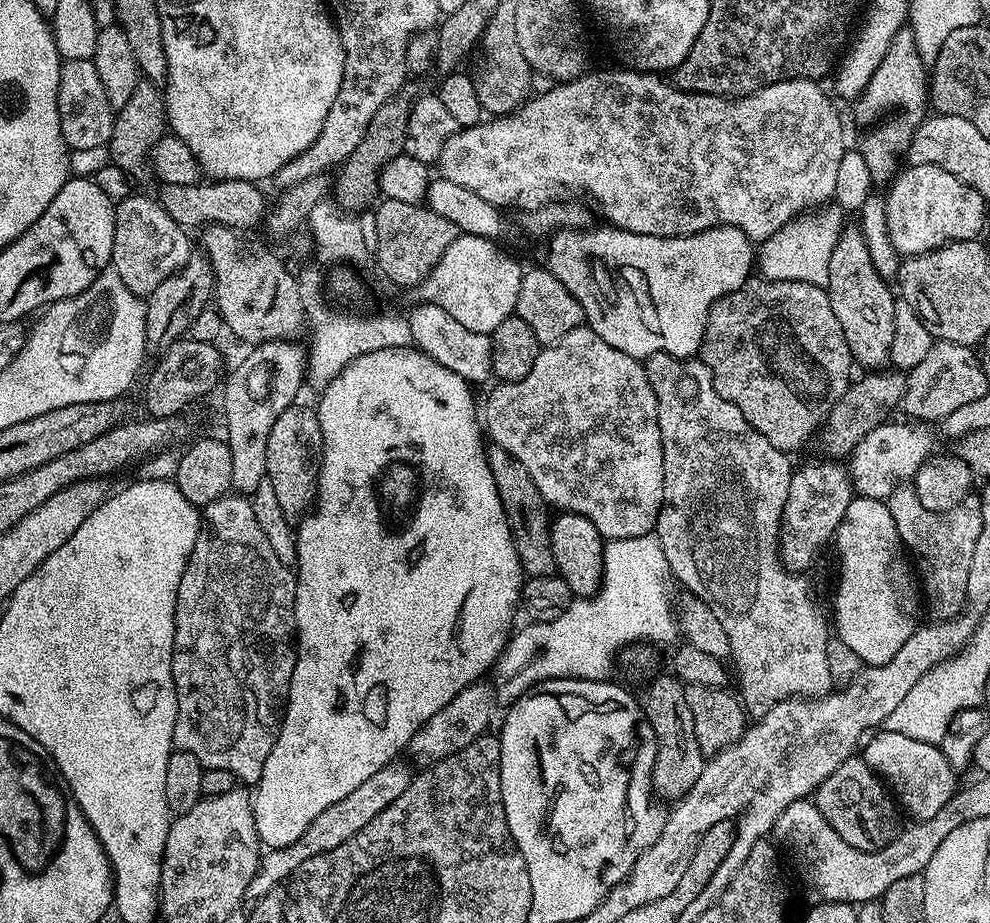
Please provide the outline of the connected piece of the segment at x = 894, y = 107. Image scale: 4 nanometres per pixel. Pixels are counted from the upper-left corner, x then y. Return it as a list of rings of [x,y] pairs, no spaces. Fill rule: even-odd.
[[[902,26],[896,31],[894,42],[890,42],[890,50],[886,50],[882,62],[878,62],[878,70],[874,70],[874,78],[870,78],[865,86],[860,102],[860,116],[864,120],[905,116],[911,122],[916,122],[925,115],[924,107],[927,109],[930,104],[930,72],[922,54],[918,54],[911,27]]]

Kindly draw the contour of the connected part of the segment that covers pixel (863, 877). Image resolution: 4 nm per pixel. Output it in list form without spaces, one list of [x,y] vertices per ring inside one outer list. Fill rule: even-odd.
[[[805,798],[795,800],[779,815],[773,833],[794,852],[809,905],[838,901],[854,906],[873,903],[884,896],[891,883],[912,874],[922,874],[930,864],[934,851],[953,831],[947,804],[930,819],[913,821],[909,825],[903,827],[882,850],[858,850],[826,822],[811,799]]]

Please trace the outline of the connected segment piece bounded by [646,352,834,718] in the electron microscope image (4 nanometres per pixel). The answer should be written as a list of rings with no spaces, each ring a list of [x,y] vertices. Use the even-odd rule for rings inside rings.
[[[659,352],[647,357],[646,367],[648,377],[656,391],[658,402],[658,420],[660,422],[660,433],[664,446],[664,505],[656,519],[654,535],[660,540],[662,550],[666,554],[666,562],[670,566],[673,577],[680,580],[688,587],[687,591],[696,596],[722,622],[726,629],[726,638],[730,638],[732,650],[731,659],[736,660],[736,668],[740,671],[740,692],[739,699],[742,701],[747,715],[752,718],[764,716],[779,700],[791,700],[793,698],[815,698],[825,695],[833,687],[834,681],[830,678],[830,666],[826,663],[826,642],[830,639],[830,624],[824,621],[816,600],[812,597],[812,588],[808,585],[807,575],[800,572],[792,572],[785,568],[784,561],[780,556],[780,538],[784,526],[784,511],[786,510],[786,498],[790,494],[790,478],[794,471],[794,464],[791,464],[789,453],[779,452],[750,422],[746,422],[744,412],[734,406],[725,398],[724,393],[717,392],[712,377],[712,371],[706,367],[703,359],[689,358],[677,360],[676,357]]]

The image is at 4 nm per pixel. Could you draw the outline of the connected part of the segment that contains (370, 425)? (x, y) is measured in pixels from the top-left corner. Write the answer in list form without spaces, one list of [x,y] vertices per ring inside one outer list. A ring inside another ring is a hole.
[[[413,346],[409,348],[378,350],[377,352],[354,358],[319,393],[320,404],[318,403],[316,408],[316,416],[320,420],[324,447],[322,449],[322,463],[318,468],[318,491],[314,510],[309,511],[299,521],[299,524],[301,523],[300,528],[298,524],[294,532],[296,537],[296,563],[294,565],[294,575],[296,577],[296,634],[294,637],[296,641],[296,665],[294,666],[294,674],[290,682],[284,719],[280,721],[280,732],[276,736],[274,750],[270,750],[270,758],[266,758],[266,766],[262,766],[262,774],[258,781],[260,789],[255,789],[254,792],[253,808],[255,810],[256,829],[260,834],[261,845],[265,849],[290,846],[294,842],[302,840],[306,830],[318,818],[318,814],[322,814],[324,810],[334,806],[336,802],[342,802],[350,794],[354,794],[354,790],[358,790],[358,786],[362,786],[362,782],[366,782],[366,778],[371,778],[373,774],[378,774],[378,770],[382,770],[387,764],[393,763],[399,757],[396,755],[399,752],[401,755],[407,749],[410,738],[414,738],[414,734],[418,734],[418,730],[422,725],[430,722],[430,718],[434,718],[434,714],[438,714],[438,710],[442,710],[442,706],[446,706],[446,702],[450,702],[450,698],[454,698],[466,686],[477,683],[483,677],[480,675],[487,668],[489,671],[495,665],[496,661],[500,659],[500,653],[503,652],[504,645],[510,639],[510,633],[514,628],[512,619],[516,616],[516,608],[518,612],[518,605],[522,600],[522,589],[526,577],[516,553],[512,531],[502,506],[502,498],[498,496],[498,486],[494,484],[494,474],[490,472],[490,466],[488,465],[486,436],[482,431],[481,417],[478,415],[478,400],[476,404],[476,400],[472,397],[472,392],[468,388],[471,388],[469,381],[464,380],[450,370],[446,370],[446,366],[442,366],[434,358],[430,358],[427,354],[420,351],[419,348]]]

